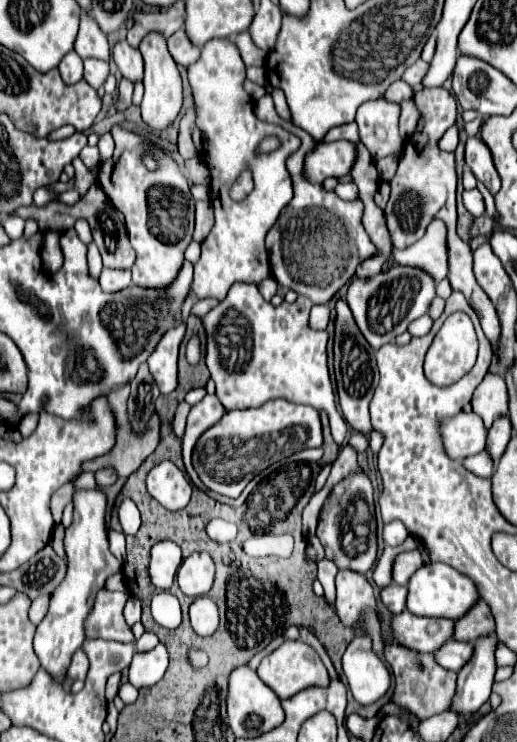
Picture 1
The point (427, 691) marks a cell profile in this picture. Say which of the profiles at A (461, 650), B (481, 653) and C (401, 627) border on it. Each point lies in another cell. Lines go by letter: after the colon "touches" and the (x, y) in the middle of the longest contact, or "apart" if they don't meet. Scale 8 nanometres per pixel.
A: touches (441, 666)
B: touches (455, 691)
C: touches (410, 649)

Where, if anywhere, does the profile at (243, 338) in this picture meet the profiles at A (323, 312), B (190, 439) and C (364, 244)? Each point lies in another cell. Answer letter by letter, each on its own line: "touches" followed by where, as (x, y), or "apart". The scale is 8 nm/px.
A: touches (309, 325)
B: touches (220, 403)
C: touches (307, 297)

